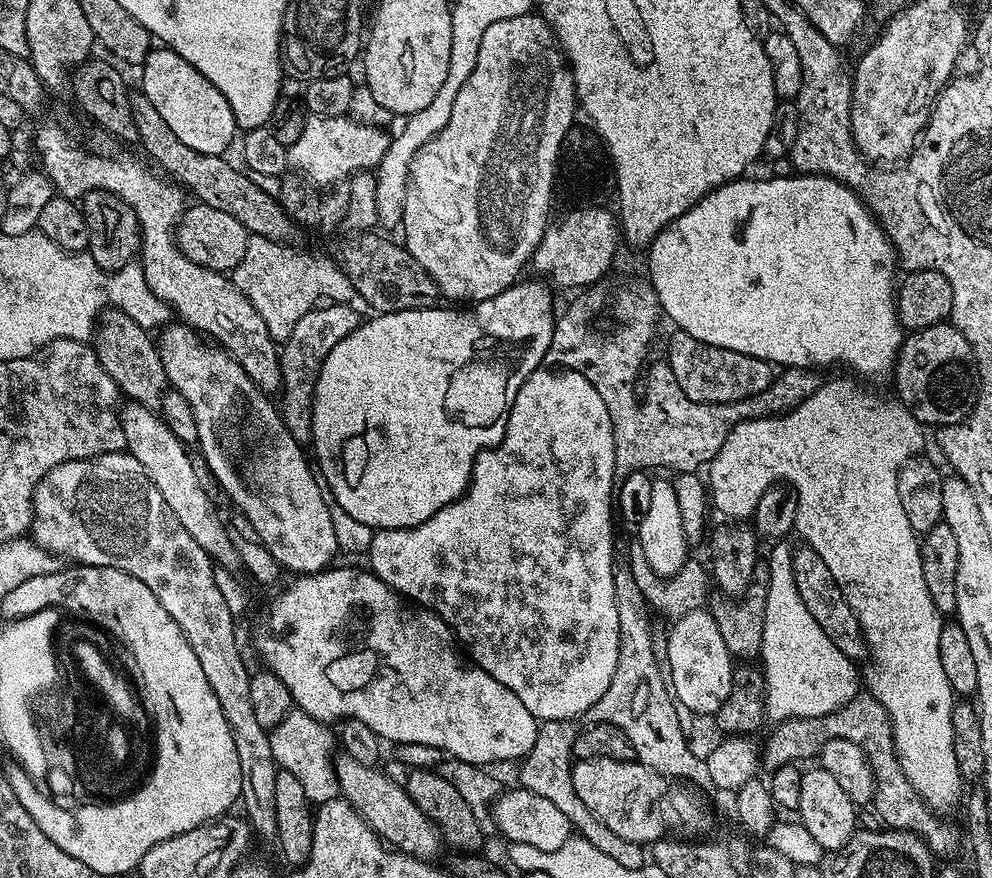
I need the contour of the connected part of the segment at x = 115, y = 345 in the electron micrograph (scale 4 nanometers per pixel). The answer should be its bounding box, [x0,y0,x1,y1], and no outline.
[92,312,169,408]

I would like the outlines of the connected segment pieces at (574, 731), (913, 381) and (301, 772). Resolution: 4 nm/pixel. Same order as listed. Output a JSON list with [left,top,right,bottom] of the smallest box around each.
[[519,719,586,830],[895,322,974,425],[270,710,338,806]]

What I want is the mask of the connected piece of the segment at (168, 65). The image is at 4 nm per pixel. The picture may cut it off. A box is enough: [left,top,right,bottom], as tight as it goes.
[139,46,238,156]

